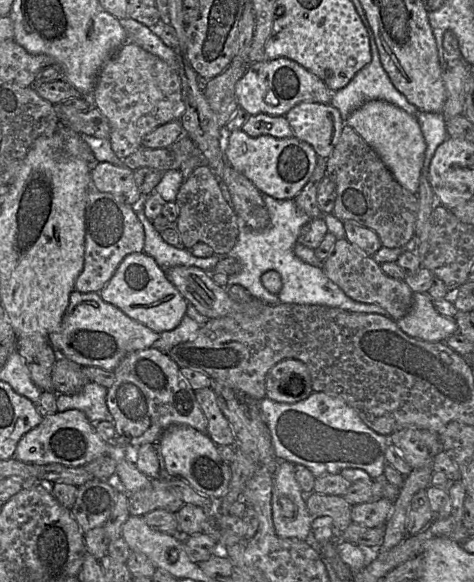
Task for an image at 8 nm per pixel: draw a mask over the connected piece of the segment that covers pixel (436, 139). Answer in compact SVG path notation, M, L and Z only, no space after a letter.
M418 111L416 119L426 142L422 173L425 173L425 175L428 176L428 169L436 148L448 137L446 122L442 113L424 111Z

